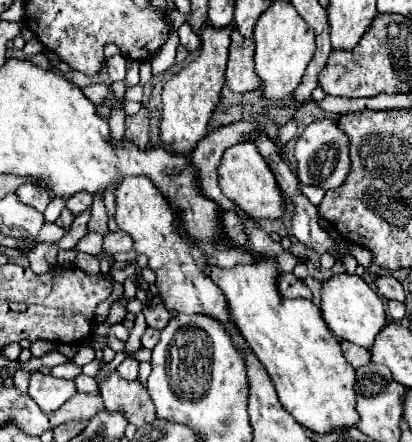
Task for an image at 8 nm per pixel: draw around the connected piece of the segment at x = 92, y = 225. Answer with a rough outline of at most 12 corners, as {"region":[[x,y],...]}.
{"region":[[102,194],[94,196],[88,230],[108,234]]}

